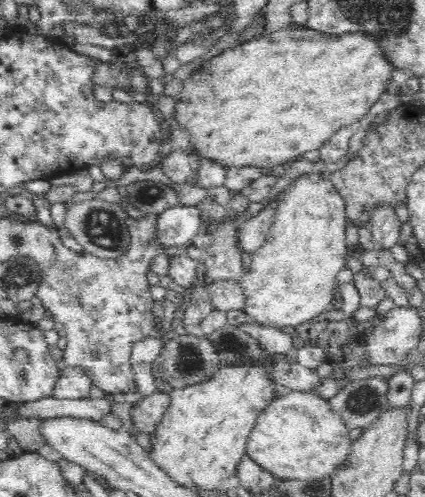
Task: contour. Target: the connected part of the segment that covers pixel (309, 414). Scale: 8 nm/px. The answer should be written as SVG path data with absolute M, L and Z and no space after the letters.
M307 392L281 393L257 419L254 431L250 433L247 440L246 455L268 473L272 473L276 479L316 479L321 481L326 477L332 477L339 464L346 461L345 458L353 443L349 433L342 418L334 413L331 404L324 397Z

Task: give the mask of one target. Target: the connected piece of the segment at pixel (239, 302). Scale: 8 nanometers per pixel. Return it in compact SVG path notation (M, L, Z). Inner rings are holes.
M216 280L208 288L215 310L224 311L227 314L232 310L243 311L246 307L247 297L239 281Z

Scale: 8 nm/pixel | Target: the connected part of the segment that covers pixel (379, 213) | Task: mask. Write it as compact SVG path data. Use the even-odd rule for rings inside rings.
M380 206L370 216L368 222L372 234L371 249L376 250L376 252L378 250L391 251L398 244L401 223L394 210Z

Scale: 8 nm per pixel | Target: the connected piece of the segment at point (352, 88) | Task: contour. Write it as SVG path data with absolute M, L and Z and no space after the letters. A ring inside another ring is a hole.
M290 24L284 29L268 33L266 35L255 36L249 41L223 50L219 55L212 57L209 61L204 62L198 70L193 72L188 78L182 82L182 90L180 90L180 99L176 100L174 110L174 122L178 122L178 126L182 126L188 132L188 140L190 146L194 150L194 154L198 158L206 158L217 162L219 166L224 168L230 167L246 167L253 166L268 172L268 169L274 166L283 165L302 158L304 152L310 150L318 150L330 137L338 132L342 127L354 125L360 121L364 114L368 114L370 107L378 102L380 96L386 90L387 83L392 79L392 69L383 58L381 48L377 47L378 42L370 39L367 34L354 32L348 35L336 36L326 35L322 32L316 32L310 28L298 27L296 24Z

